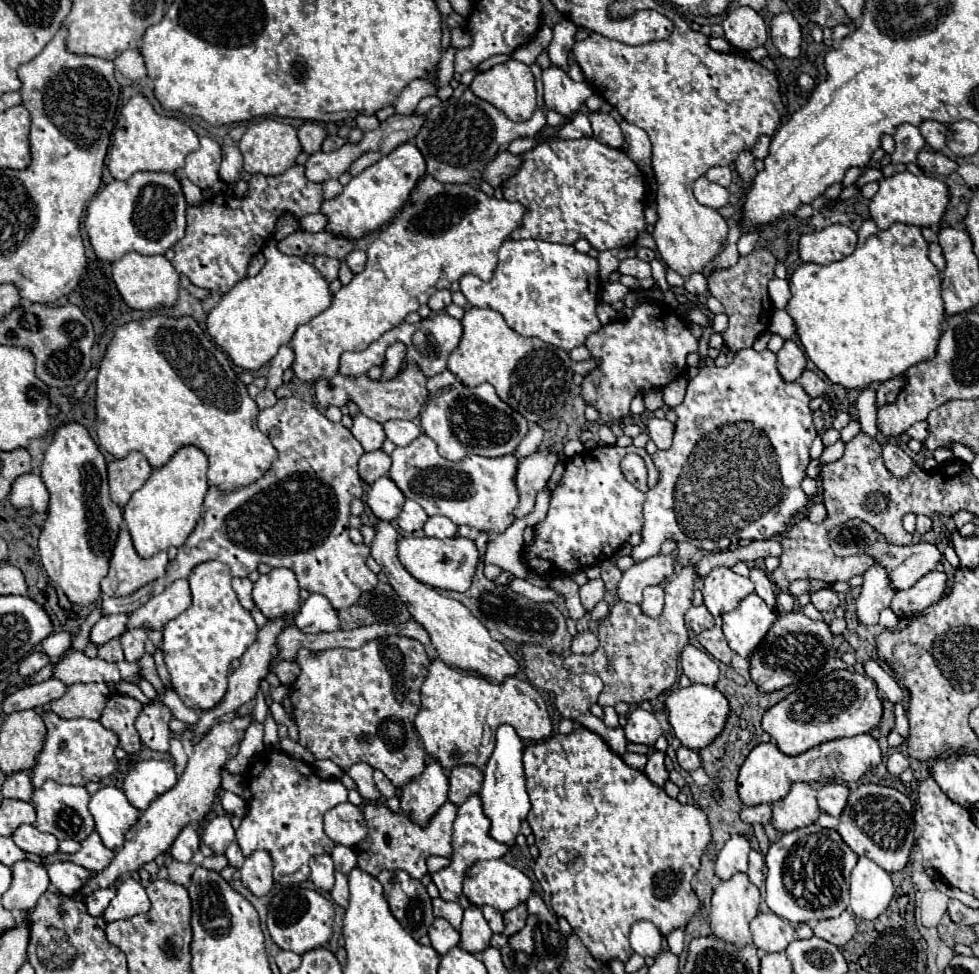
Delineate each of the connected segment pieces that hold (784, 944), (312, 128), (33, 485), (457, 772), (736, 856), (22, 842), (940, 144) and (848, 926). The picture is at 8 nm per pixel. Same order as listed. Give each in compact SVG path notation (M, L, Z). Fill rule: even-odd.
M758 914L750 924L752 940L756 948L764 952L784 952L794 940L794 928L788 920L776 914Z
M304 122L304 126L300 126L300 130L298 130L298 138L300 138L302 150L308 154L314 154L320 150L320 146L326 138L326 130L322 126L318 126L316 122Z
M22 474L12 484L10 502L14 508L32 508L34 512L48 510L48 490L38 474Z
M460 764L448 772L450 790L448 790L448 802L462 804L466 796L476 794L482 788L482 770L472 764Z
M734 834L724 848L718 852L716 858L716 876L726 880L734 872L746 872L748 870L748 852L750 852L750 842L746 836Z
M20 826L12 834L14 844L24 850L38 856L48 856L58 850L58 840L52 834L40 832L36 826Z
M926 120L920 124L920 134L932 150L942 152L946 148L946 126L944 124L934 122L934 120Z
M842 912L838 918L816 922L812 930L814 930L814 936L842 948L856 934L856 922L850 912Z

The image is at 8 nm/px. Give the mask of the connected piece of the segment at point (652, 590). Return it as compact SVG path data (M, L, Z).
M660 584L644 588L644 600L642 600L642 612L648 616L662 614L664 608L664 588Z

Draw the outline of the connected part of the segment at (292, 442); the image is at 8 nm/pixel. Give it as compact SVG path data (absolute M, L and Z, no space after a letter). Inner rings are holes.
M280 398L272 408L266 408L258 416L258 428L268 434L272 446L278 450L278 460L270 466L270 470L254 484L238 488L234 492L220 492L216 486L208 488L206 500L204 500L204 512L206 512L206 530L194 528L194 532L188 536L188 540L178 548L176 560L170 560L166 568L166 576L138 588L130 596L122 598L110 598L102 596L102 614L120 614L120 612L134 612L142 604L146 604L148 598L160 594L166 590L174 580L178 578L188 578L188 574L202 562L208 560L218 560L230 568L232 576L244 578L250 572L258 568L260 562L276 568L290 568L296 578L300 588L308 592L318 592L326 596L336 610L352 606L366 590L374 588L378 584L378 576L372 574L366 566L366 558L370 556L368 546L356 546L348 538L348 516L350 516L350 504L354 498L361 498L363 495L362 480L358 476L358 460L364 454L362 444L352 436L348 428L344 428L340 422L330 422L324 414L320 414L316 408L306 404L300 398ZM222 500L224 502L224 524L234 524L240 520L248 518L248 504L250 504L250 528L256 528L254 534L258 534L258 540L252 544L214 544L214 502ZM226 500L246 500L244 506L238 506L238 502L226 502Z

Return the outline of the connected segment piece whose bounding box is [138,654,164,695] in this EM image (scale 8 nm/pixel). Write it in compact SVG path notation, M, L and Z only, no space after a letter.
M144 654L144 656L138 660L138 666L140 666L142 678L146 678L146 680L154 686L158 695L164 692L163 683L158 675L152 656L150 656L150 654Z

